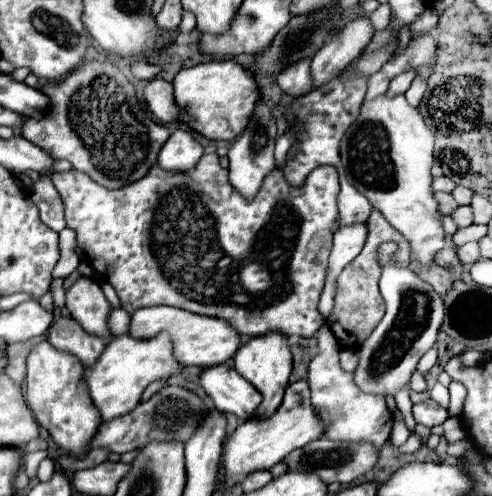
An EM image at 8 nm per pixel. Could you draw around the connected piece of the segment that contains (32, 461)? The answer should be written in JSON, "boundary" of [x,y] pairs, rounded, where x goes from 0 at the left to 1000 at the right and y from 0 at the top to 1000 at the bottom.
{"boundary":[[[81,907],[65,913],[57,913],[51,919],[51,944],[53,954],[61,968],[75,962],[75,944],[85,927],[96,923],[98,913],[93,907]]]}

